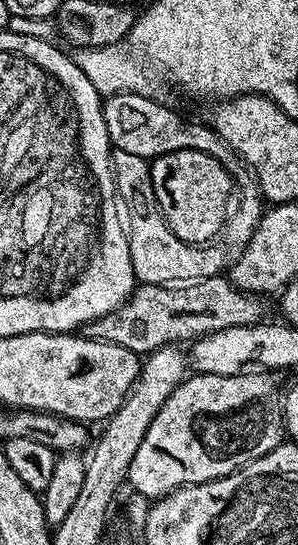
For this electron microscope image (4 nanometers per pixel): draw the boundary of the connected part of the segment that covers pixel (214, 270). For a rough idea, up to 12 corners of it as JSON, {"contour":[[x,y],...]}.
{"contour":[[114,150],[116,197],[135,279],[168,286],[219,277],[264,213],[240,190],[230,246],[168,228],[150,162]]}

